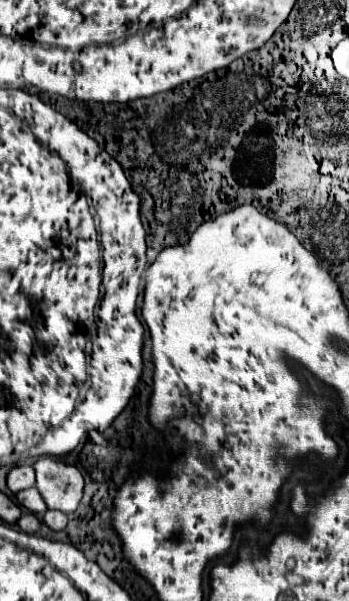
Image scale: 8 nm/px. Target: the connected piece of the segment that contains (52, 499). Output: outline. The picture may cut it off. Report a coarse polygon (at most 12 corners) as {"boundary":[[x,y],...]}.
{"boundary":[[53,456],[33,464],[49,510],[69,514],[83,496],[83,476]]}

